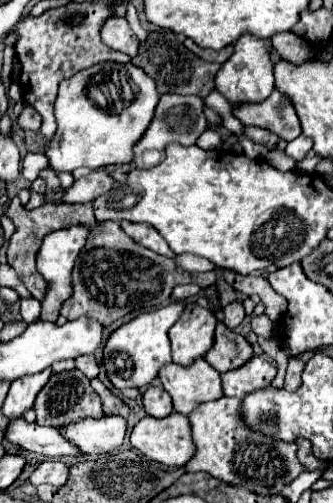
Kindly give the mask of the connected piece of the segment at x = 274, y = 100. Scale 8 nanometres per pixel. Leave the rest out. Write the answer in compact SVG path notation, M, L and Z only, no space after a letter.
M277 89L257 105L239 105L233 109L233 115L243 123L243 125L255 125L269 129L277 133L285 141L293 141L295 137L301 135L301 125L297 119L297 113L289 99Z

